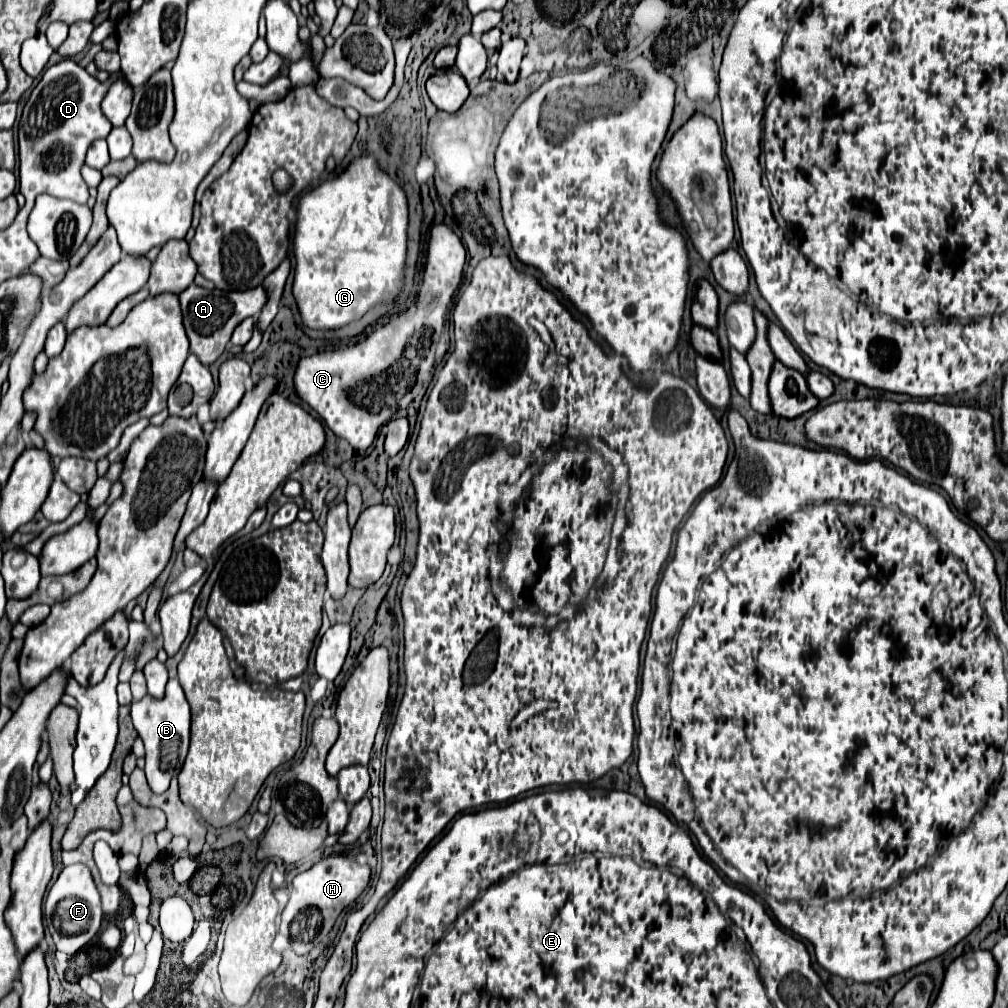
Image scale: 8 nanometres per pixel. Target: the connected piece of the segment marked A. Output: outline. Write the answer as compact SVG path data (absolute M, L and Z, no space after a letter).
M189 285L185 291L179 293L179 301L181 301L183 325L191 343L191 353L197 355L205 367L209 367L213 361L217 361L223 355L233 329L243 319L261 313L267 295L263 287L237 293L237 291L219 291L219 289L203 289L197 285Z

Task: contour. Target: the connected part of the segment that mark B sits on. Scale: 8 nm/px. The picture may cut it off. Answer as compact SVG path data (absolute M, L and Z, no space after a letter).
M169 679L163 699L155 699L151 695L145 695L141 701L133 703L131 705L131 719L133 719L135 731L139 733L139 737L145 743L145 751L147 751L145 775L147 775L149 787L155 793L163 793L169 787L171 777L183 767L183 761L185 761L185 755L189 749L191 715L189 715L189 703L179 681Z

